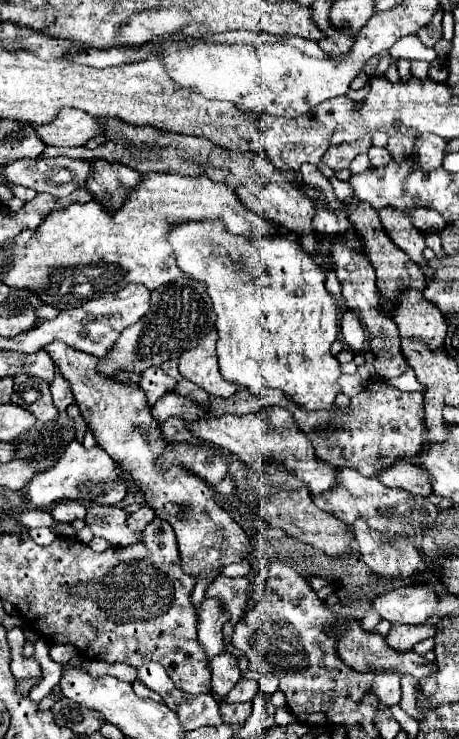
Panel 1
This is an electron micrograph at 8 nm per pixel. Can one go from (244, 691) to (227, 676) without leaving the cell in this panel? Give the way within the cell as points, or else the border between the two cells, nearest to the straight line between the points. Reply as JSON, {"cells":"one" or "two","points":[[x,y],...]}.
{"cells":"two","points":[[221,700],[230,693],[230,690],[233,690],[238,685],[238,682],[240,681],[241,677]]}

